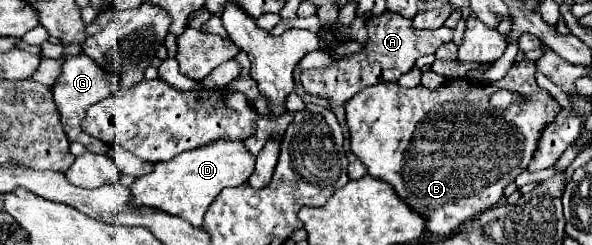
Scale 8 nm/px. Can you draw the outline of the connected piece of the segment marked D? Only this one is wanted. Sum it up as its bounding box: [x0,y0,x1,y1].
[131,140,255,226]

